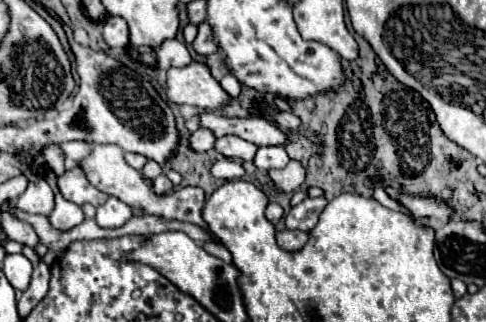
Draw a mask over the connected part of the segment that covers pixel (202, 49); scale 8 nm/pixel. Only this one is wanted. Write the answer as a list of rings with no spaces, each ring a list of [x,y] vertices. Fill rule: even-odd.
[[[203,21],[203,25],[199,25],[199,33],[197,33],[197,39],[193,43],[193,49],[199,53],[199,55],[211,55],[217,51],[217,45],[215,45],[215,37],[211,33],[211,25],[207,25],[207,21]]]

